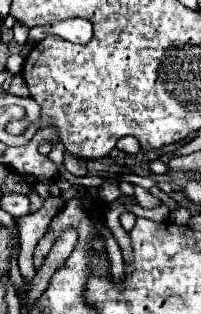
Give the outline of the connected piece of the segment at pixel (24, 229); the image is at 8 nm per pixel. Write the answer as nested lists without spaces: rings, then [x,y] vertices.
[[[50,195],[37,212],[28,214],[17,219],[19,229],[20,251],[18,255],[18,266],[21,275],[31,281],[36,274],[33,265],[35,245],[45,235],[52,218],[63,207],[62,197]]]

